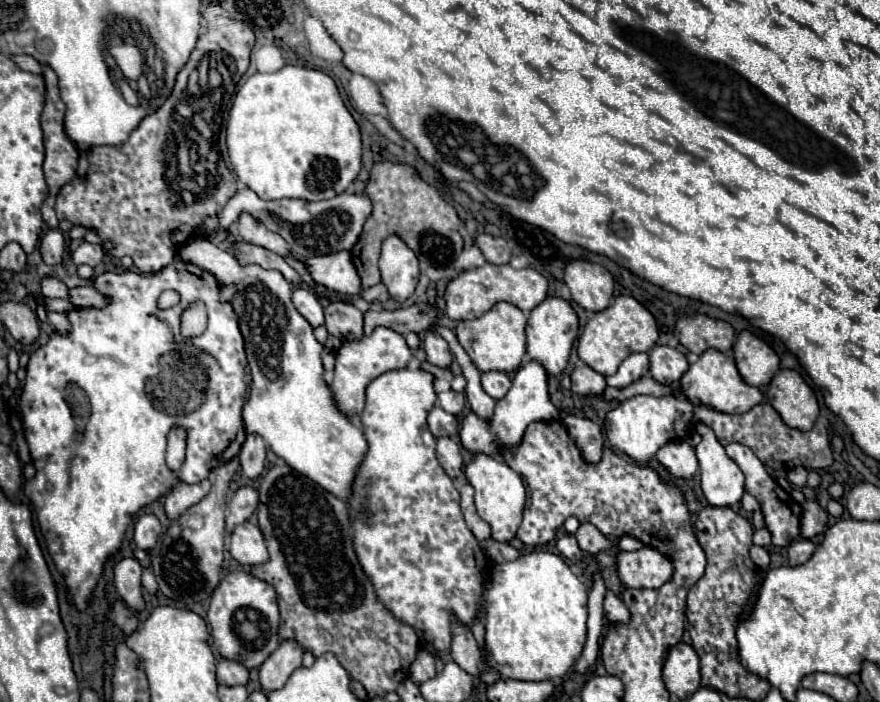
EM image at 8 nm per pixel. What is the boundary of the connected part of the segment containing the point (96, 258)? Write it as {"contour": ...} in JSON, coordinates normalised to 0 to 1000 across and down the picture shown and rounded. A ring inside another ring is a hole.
{"contour":[[[94,343],[85,358],[83,358],[83,372],[85,377],[92,377],[92,375],[99,375],[103,380],[113,377],[117,369],[117,352],[115,349],[106,349],[106,346],[99,346]]]}

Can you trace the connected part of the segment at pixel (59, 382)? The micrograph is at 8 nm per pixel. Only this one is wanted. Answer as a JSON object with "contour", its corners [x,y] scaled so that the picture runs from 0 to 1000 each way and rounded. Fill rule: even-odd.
{"contour":[[[201,369],[201,372],[197,372],[197,375],[194,375],[194,377],[190,377],[190,380],[185,380],[185,383],[183,383],[183,386],[178,386],[178,389],[158,389],[158,386],[149,386],[149,383],[144,383],[144,386],[138,386],[138,389],[131,389],[131,386],[119,386],[119,389],[115,389],[115,392],[110,392],[110,395],[108,395],[108,397],[106,397],[106,409],[108,409],[108,412],[110,412],[110,415],[113,415],[113,417],[115,417],[115,420],[117,420],[117,423],[119,423],[119,426],[122,426],[122,429],[124,429],[124,432],[122,432],[122,437],[115,437],[115,440],[110,440],[110,437],[94,437],[94,440],[81,440],[81,443],[78,443],[78,446],[76,446],[76,454],[78,454],[78,460],[81,460],[81,469],[78,469],[78,472],[76,472],[76,474],[65,474],[65,472],[60,472],[60,474],[58,474],[58,477],[56,477],[56,483],[53,483],[53,489],[51,489],[51,491],[47,491],[47,494],[42,494],[42,497],[40,497],[40,500],[38,500],[38,503],[35,503],[35,506],[33,506],[33,517],[31,517],[31,537],[28,537],[28,551],[26,551],[26,560],[24,560],[24,568],[22,568],[22,580],[24,580],[24,591],[26,591],[26,611],[28,611],[28,625],[31,625],[31,631],[32,631],[32,635],[33,635],[33,640],[34,640],[34,645],[35,645],[35,652],[36,652],[36,660],[38,660],[38,662],[40,662],[40,668],[42,668],[42,677],[40,677],[40,679],[38,679],[38,682],[35,682],[35,685],[31,685],[31,691],[28,691],[28,705],[31,705],[31,708],[33,708],[33,714],[35,714],[35,719],[38,719],[38,725],[40,725],[40,734],[42,734],[42,742],[44,742],[44,751],[47,751],[47,759],[49,759],[49,762],[51,762],[51,771],[53,771],[53,782],[56,782],[56,791],[58,791],[58,796],[60,796],[60,799],[63,799],[63,808],[65,808],[65,811],[67,811],[67,816],[69,816],[69,819],[72,819],[72,822],[74,822],[74,830],[76,830],[76,836],[78,836],[78,853],[81,853],[81,856],[83,856],[83,859],[85,859],[85,862],[88,862],[88,865],[90,865],[90,868],[97,868],[97,862],[99,862],[99,856],[101,856],[101,848],[103,848],[103,842],[106,842],[106,836],[108,836],[108,830],[110,830],[110,825],[113,825],[113,819],[115,819],[115,813],[117,813],[117,802],[119,802],[119,796],[122,796],[122,793],[124,793],[124,791],[126,791],[126,788],[131,788],[131,785],[133,785],[133,782],[135,782],[135,779],[138,779],[138,768],[140,768],[140,762],[142,762],[142,754],[144,754],[144,748],[147,748],[147,745],[149,745],[149,739],[151,739],[151,734],[153,734],[153,731],[156,731],[156,728],[158,728],[158,725],[160,725],[160,722],[165,722],[165,719],[167,719],[167,717],[172,717],[172,714],[176,714],[176,711],[181,711],[181,708],[183,708],[183,705],[185,705],[185,702],[190,702],[190,699],[192,699],[192,697],[194,697],[194,694],[197,694],[197,691],[199,691],[199,688],[201,688],[201,685],[203,685],[203,682],[206,682],[206,685],[210,685],[210,688],[228,688],[228,685],[231,685],[231,682],[235,682],[235,674],[238,674],[238,662],[240,662],[240,660],[242,660],[242,657],[247,657],[247,660],[249,660],[249,657],[251,657],[251,654],[253,654],[253,657],[260,657],[260,654],[263,654],[263,651],[267,651],[267,648],[269,648],[269,645],[272,645],[272,640],[274,640],[274,634],[276,634],[276,628],[278,628],[278,603],[276,603],[276,594],[274,594],[274,585],[276,585],[276,577],[278,577],[278,571],[281,571],[281,546],[278,546],[278,523],[281,523],[281,506],[278,506],[278,486],[276,486],[276,477],[274,477],[274,469],[272,469],[272,457],[269,457],[269,449],[267,449],[267,443],[265,443],[265,437],[263,437],[263,432],[253,432],[253,429],[251,429],[251,426],[249,426],[249,420],[251,420],[251,406],[249,406],[249,400],[244,400],[244,397],[242,397],[242,395],[238,395],[238,400],[233,400],[233,397],[231,397],[231,395],[228,395],[228,392],[222,392],[222,389],[217,389],[217,386],[215,386],[215,383],[213,383],[213,375],[210,375],[210,372],[208,372],[208,369]],[[188,412],[199,412],[199,415],[203,415],[203,420],[206,420],[206,432],[203,432],[203,434],[199,434],[199,437],[194,437],[194,440],[181,440],[181,446],[178,446],[178,426],[181,426],[181,420],[183,420],[183,417],[185,417],[185,415],[188,415]],[[224,429],[228,429],[228,432],[231,432],[231,434],[233,434],[233,437],[235,437],[235,469],[233,469],[233,480],[238,480],[238,486],[233,486],[233,480],[222,480],[222,483],[217,483],[217,486],[213,486],[213,489],[217,489],[217,491],[224,491],[224,494],[226,494],[226,497],[231,497],[231,500],[235,500],[235,503],[240,503],[240,506],[242,506],[242,509],[244,509],[244,511],[247,511],[247,514],[245,514],[245,513],[244,513],[244,511],[243,511],[243,510],[242,510],[242,509],[241,509],[241,507],[240,507],[240,506],[238,506],[238,504],[235,504],[235,503],[233,503],[233,501],[230,501],[230,500],[226,500],[226,499],[225,499],[225,497],[224,497],[224,496],[222,496],[222,494],[219,494],[219,496],[217,496],[217,494],[213,494],[213,491],[200,491],[200,490],[199,490],[199,489],[198,489],[198,483],[197,483],[197,477],[199,477],[199,480],[201,480],[201,486],[206,486],[206,489],[208,489],[208,486],[210,486],[210,483],[208,483],[208,477],[206,477],[206,446],[208,446],[208,443],[210,443],[210,440],[213,440],[213,437],[215,437],[215,434],[217,434],[217,432],[224,432]],[[174,446],[178,446],[178,452],[188,452],[188,457],[192,457],[192,463],[194,463],[194,469],[197,469],[197,477],[195,477],[195,474],[194,474],[194,470],[193,470],[193,467],[192,467],[192,464],[191,464],[191,462],[190,462],[190,460],[189,460],[189,459],[186,459],[186,457],[183,457],[183,456],[181,456],[181,454],[180,454],[180,453],[178,453],[178,452],[176,452],[176,450],[175,450],[175,449],[174,449]],[[78,543],[85,543],[85,546],[88,546],[88,548],[90,548],[90,551],[92,551],[92,554],[94,554],[94,557],[97,557],[97,560],[99,560],[99,566],[101,566],[101,571],[103,571],[103,591],[101,591],[101,597],[99,597],[99,600],[97,600],[97,605],[94,605],[94,614],[90,614],[90,605],[88,605],[88,603],[85,603],[85,594],[83,594],[83,585],[81,585],[81,583],[78,583],[78,577],[76,577],[76,571],[74,571],[74,566],[72,566],[72,557],[74,557],[74,548],[76,548],[76,546],[78,546]],[[199,608],[201,608],[201,611],[208,611],[208,614],[210,614],[210,617],[213,617],[213,654],[210,654],[210,660],[208,660],[208,665],[206,665],[206,668],[203,668],[203,674],[197,674],[197,671],[192,671],[192,668],[190,668],[190,662],[188,662],[188,637],[190,637],[190,620],[192,620],[192,614],[194,614],[194,611],[199,611]]]}

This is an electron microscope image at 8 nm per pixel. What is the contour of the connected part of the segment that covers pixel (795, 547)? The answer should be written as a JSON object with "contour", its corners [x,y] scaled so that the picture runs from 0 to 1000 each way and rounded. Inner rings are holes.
{"contour":[[[919,768],[901,771],[897,776],[897,805],[906,808],[906,805],[919,799],[919,793],[924,791],[924,785],[926,785],[926,774],[922,774]]]}

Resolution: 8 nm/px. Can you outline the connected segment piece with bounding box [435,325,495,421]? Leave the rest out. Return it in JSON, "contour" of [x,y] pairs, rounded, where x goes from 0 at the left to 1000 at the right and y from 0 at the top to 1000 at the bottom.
{"contour":[[[497,463],[494,472],[510,486],[510,494],[513,494],[515,506],[517,506],[519,514],[522,514],[525,533],[528,534],[528,540],[531,540],[528,563],[531,563],[531,571],[533,571],[538,588],[540,588],[542,594],[547,594],[549,600],[558,600],[560,585],[563,585],[563,571],[549,557],[544,526],[538,519],[533,506],[526,500],[526,494],[519,489],[519,480],[517,480],[517,474],[515,474],[513,469],[508,469],[508,466],[503,466],[503,463]]]}

